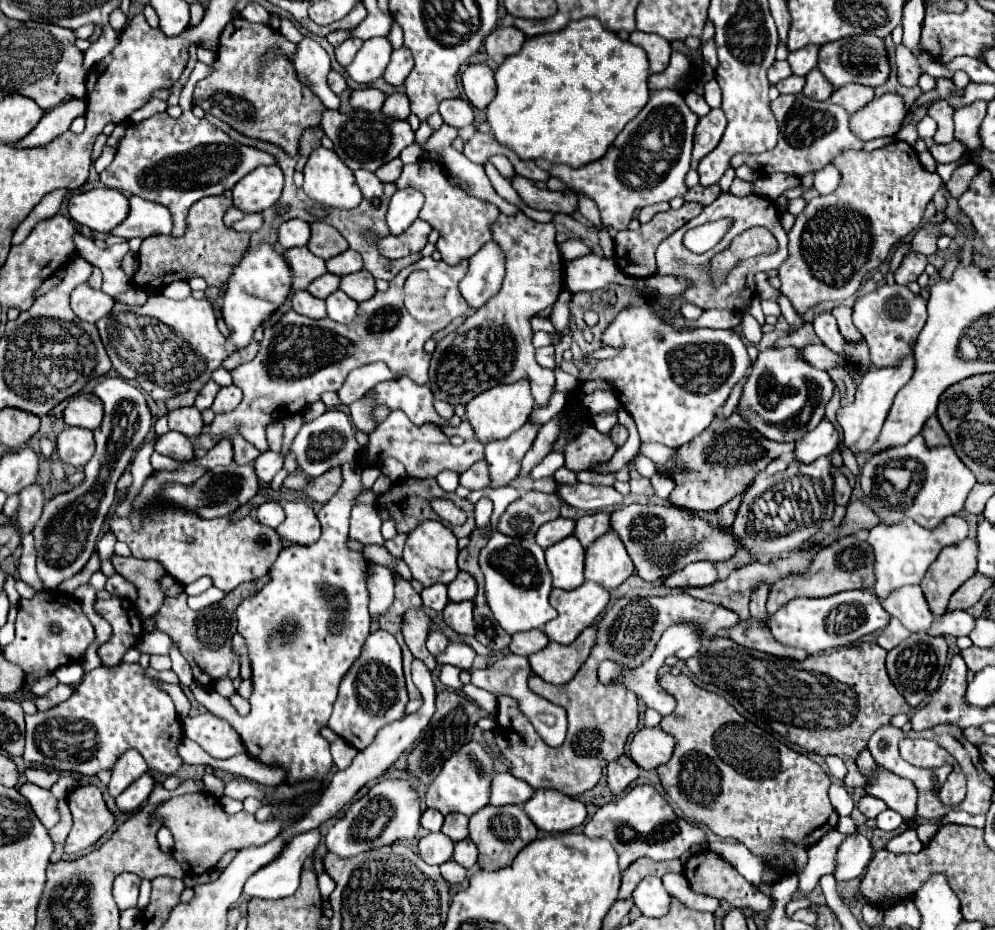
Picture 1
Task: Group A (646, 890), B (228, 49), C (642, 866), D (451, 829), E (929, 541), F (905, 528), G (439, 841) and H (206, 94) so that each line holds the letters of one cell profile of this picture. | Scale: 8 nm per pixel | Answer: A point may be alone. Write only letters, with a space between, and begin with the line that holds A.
A
B H
C
D
E F
G

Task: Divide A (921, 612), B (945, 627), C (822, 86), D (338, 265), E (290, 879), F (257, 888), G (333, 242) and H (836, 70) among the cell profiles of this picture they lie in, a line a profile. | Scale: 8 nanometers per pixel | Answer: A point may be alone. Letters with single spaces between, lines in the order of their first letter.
A
B
C
D
E F
G
H

